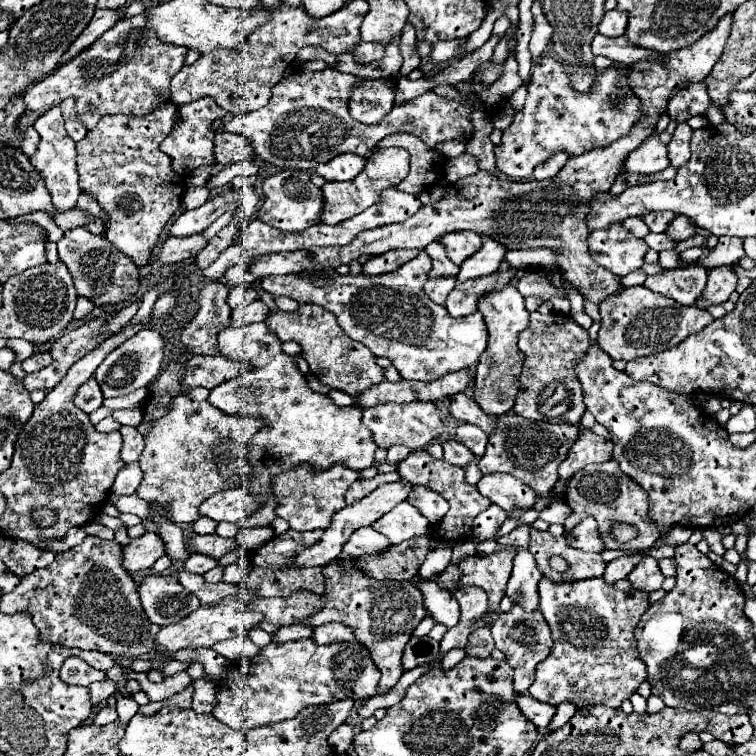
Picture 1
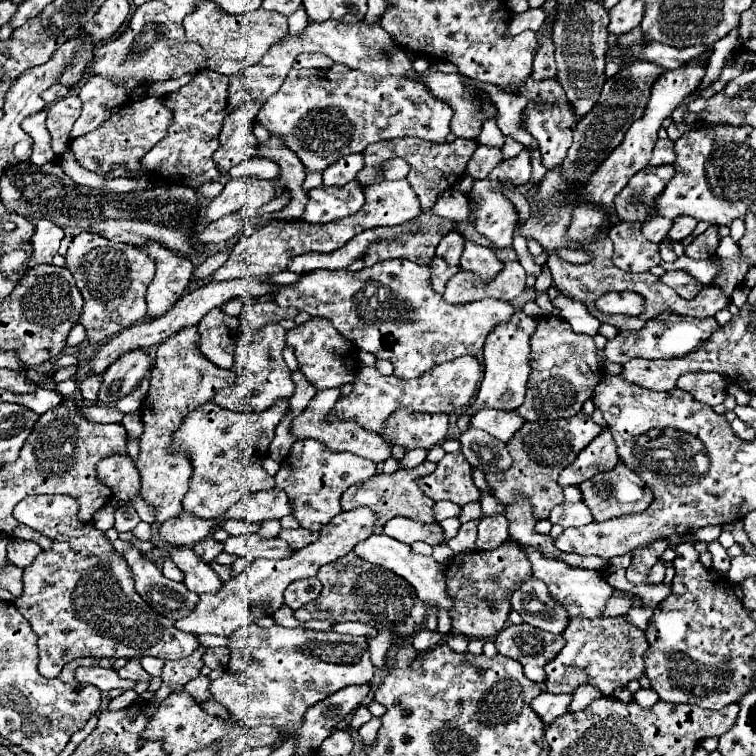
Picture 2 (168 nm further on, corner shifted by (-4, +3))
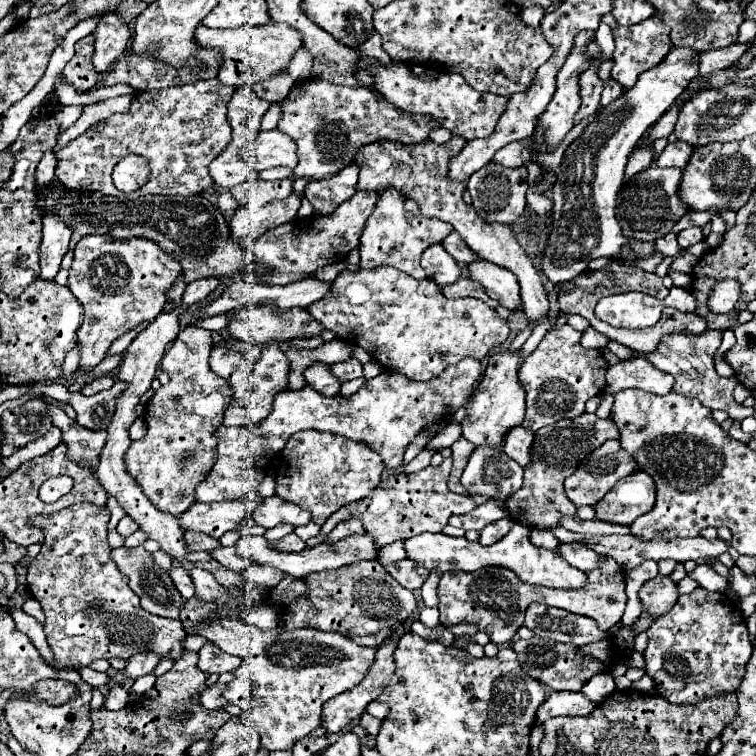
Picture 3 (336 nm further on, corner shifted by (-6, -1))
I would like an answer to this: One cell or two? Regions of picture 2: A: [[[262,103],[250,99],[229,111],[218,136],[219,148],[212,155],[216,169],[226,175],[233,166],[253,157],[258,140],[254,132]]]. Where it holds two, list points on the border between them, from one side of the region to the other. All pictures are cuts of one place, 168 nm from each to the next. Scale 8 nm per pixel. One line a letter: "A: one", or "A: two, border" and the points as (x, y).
A: one

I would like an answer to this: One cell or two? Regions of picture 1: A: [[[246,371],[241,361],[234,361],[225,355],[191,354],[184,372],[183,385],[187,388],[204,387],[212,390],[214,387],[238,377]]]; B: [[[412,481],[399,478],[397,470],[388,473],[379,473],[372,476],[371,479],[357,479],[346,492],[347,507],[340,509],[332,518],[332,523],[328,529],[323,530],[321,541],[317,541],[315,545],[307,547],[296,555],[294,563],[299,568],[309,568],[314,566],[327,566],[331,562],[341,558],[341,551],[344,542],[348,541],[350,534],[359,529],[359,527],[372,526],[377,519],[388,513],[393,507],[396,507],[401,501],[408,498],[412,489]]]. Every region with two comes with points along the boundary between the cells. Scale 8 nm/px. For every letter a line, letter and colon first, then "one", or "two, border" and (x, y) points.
A: one
B: two, border (398, 477), (396, 480), (380, 484), (369, 493), (347, 505)

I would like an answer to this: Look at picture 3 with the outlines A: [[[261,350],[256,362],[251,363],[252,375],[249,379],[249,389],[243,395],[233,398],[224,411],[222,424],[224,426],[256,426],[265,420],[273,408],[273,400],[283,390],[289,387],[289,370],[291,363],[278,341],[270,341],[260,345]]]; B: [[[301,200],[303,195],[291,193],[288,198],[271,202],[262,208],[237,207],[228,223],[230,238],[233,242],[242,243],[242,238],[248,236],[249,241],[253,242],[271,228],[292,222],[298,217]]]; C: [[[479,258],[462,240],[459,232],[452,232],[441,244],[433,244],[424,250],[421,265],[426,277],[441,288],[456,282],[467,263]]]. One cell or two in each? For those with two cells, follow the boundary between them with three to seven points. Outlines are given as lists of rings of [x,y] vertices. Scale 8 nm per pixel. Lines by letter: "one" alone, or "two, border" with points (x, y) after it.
A: one
B: one
C: two, border (442, 243), (441, 246), (462, 267)

